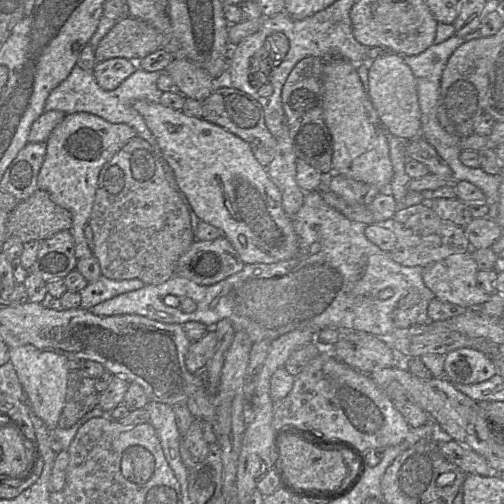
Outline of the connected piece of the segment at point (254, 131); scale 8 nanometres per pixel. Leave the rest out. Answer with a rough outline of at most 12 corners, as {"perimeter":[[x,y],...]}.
{"perimeter":[[226,83],[202,101],[202,118],[247,142],[267,167],[277,139],[261,104]]}

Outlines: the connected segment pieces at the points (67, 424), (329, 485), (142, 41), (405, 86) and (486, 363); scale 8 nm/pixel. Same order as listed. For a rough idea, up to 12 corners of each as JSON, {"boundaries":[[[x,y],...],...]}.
{"boundaries":[[[81,370],[68,375],[58,427],[71,428],[98,406],[94,379]],[[297,434],[281,437],[279,456],[296,487],[333,491],[346,466],[341,453]],[[123,16],[94,49],[97,63],[137,63],[162,48],[163,35]],[[403,56],[369,62],[368,96],[387,132],[421,137],[416,80]],[[459,348],[444,357],[444,378],[476,384],[496,374],[481,351]]]}

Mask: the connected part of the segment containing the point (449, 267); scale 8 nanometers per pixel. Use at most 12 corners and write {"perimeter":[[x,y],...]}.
{"perimeter":[[470,251],[423,267],[436,298],[478,309],[478,285]]}

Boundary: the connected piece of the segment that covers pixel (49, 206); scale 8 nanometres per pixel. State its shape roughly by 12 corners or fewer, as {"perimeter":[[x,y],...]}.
{"perimeter":[[37,189],[9,213],[7,238],[43,241],[71,213]]}

